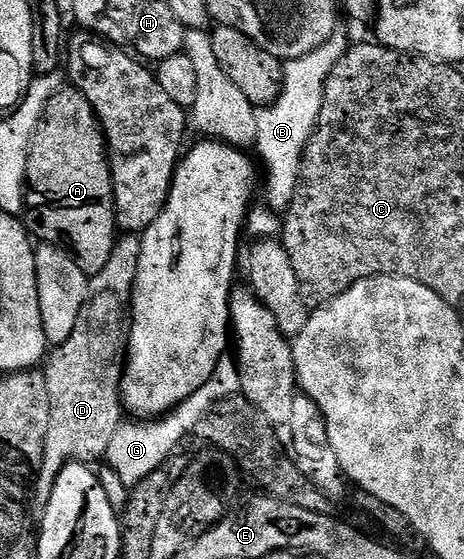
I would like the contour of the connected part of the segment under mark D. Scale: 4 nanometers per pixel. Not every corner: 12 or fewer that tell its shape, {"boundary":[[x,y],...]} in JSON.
{"boundary":[[96,297],[42,365],[50,423],[34,477],[99,462],[122,424],[120,307]]}

